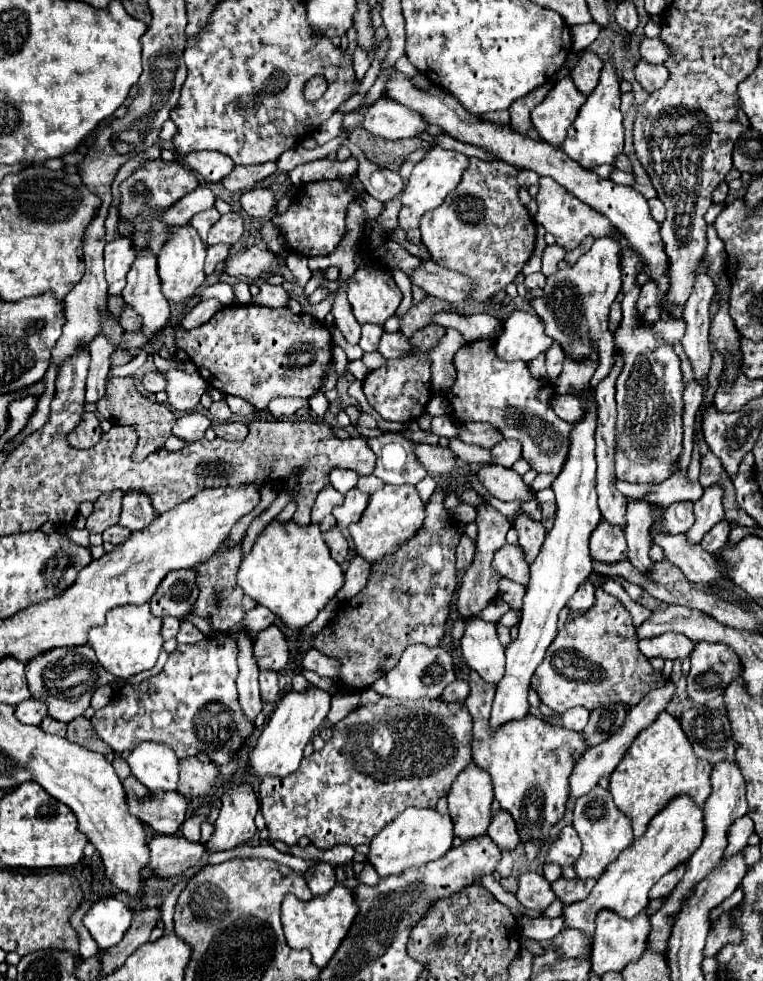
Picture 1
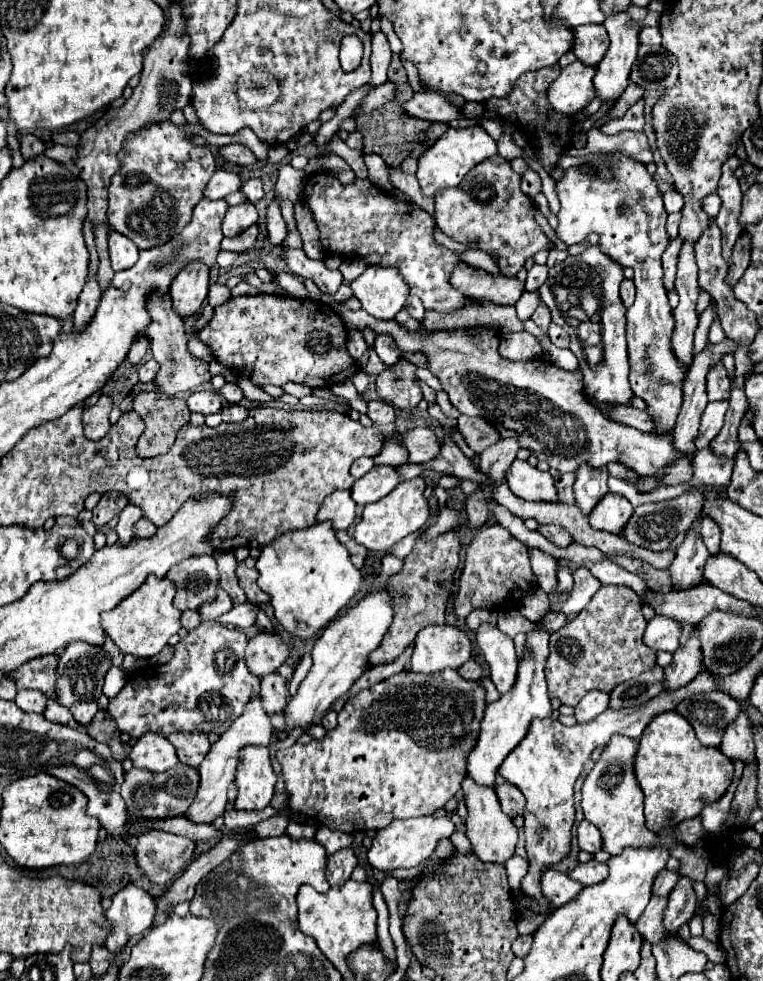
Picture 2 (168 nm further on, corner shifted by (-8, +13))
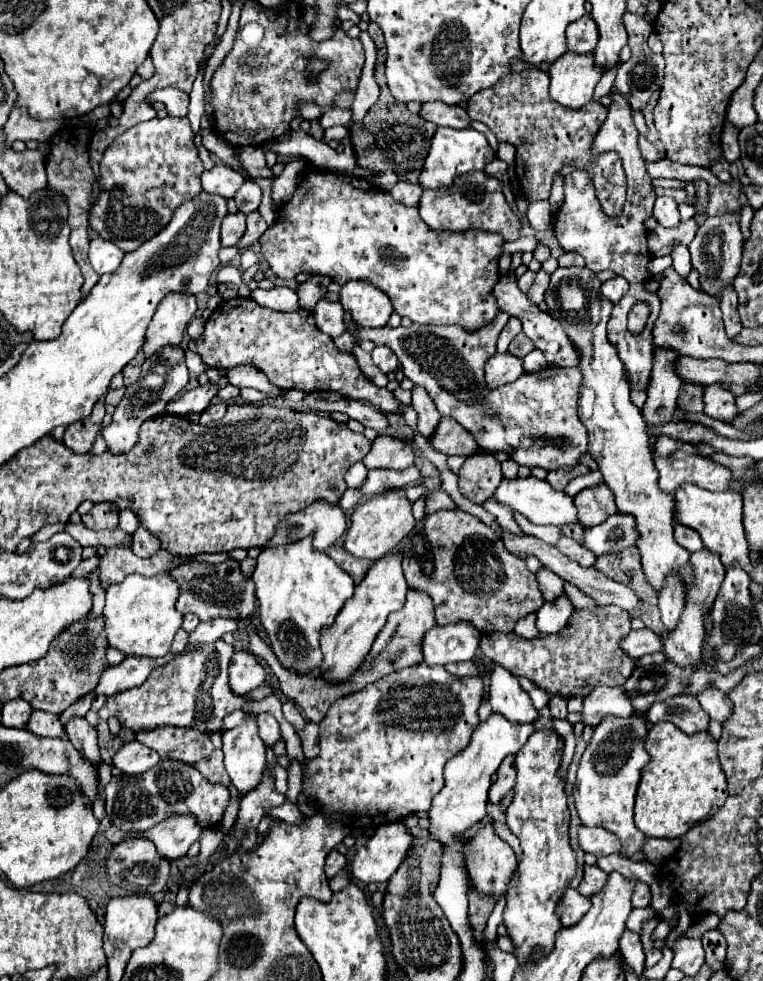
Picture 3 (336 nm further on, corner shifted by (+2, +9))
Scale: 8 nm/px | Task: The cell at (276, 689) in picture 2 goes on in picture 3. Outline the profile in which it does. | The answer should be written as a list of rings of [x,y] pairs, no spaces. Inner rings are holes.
[[[259,713],[259,735],[263,739],[263,743],[267,747],[273,747],[279,739],[281,739],[281,733],[279,733],[279,723],[275,721],[273,715],[269,713]]]

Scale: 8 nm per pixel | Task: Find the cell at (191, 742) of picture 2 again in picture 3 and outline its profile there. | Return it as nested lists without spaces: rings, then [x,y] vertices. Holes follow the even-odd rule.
[[[163,725],[149,731],[139,731],[135,733],[135,737],[139,743],[155,749],[161,759],[177,759],[187,765],[209,757],[213,751],[209,733],[197,729],[179,729]]]

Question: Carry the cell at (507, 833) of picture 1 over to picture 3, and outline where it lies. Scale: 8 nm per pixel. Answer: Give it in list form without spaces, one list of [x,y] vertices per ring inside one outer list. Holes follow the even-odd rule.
[[[515,755],[503,759],[503,765],[497,771],[497,781],[489,789],[489,801],[499,803],[515,787]]]

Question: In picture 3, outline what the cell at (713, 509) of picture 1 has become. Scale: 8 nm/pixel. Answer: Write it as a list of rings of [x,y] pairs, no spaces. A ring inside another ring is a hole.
[[[671,575],[667,577],[665,587],[659,591],[659,611],[661,611],[661,621],[667,627],[667,631],[673,631],[677,627],[683,607],[685,607],[683,581],[677,575]]]

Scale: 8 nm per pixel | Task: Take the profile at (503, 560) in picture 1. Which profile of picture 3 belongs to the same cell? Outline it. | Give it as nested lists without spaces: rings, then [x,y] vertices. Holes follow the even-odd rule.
[[[543,567],[539,573],[537,573],[537,581],[539,581],[539,587],[541,587],[541,593],[545,597],[545,601],[555,601],[557,597],[563,595],[563,585],[565,581],[555,575],[551,569]]]

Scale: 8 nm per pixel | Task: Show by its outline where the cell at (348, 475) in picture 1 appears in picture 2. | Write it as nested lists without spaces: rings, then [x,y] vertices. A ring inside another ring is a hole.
[[[361,457],[361,459],[353,461],[353,465],[351,465],[351,475],[353,475],[353,479],[363,477],[371,467],[373,467],[373,459],[371,459],[371,457]]]

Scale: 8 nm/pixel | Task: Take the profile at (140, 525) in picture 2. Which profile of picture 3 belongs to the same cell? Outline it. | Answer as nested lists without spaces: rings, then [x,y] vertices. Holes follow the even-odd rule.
[[[139,529],[135,535],[133,535],[133,553],[137,557],[153,557],[157,551],[161,549],[159,545],[159,539],[157,537],[151,537],[151,533],[147,533],[147,529]]]

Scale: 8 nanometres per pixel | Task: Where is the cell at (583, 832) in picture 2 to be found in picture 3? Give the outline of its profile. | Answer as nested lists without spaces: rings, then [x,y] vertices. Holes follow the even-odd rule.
[[[579,827],[579,843],[585,853],[593,853],[597,857],[613,855],[621,849],[617,835],[603,827]]]

